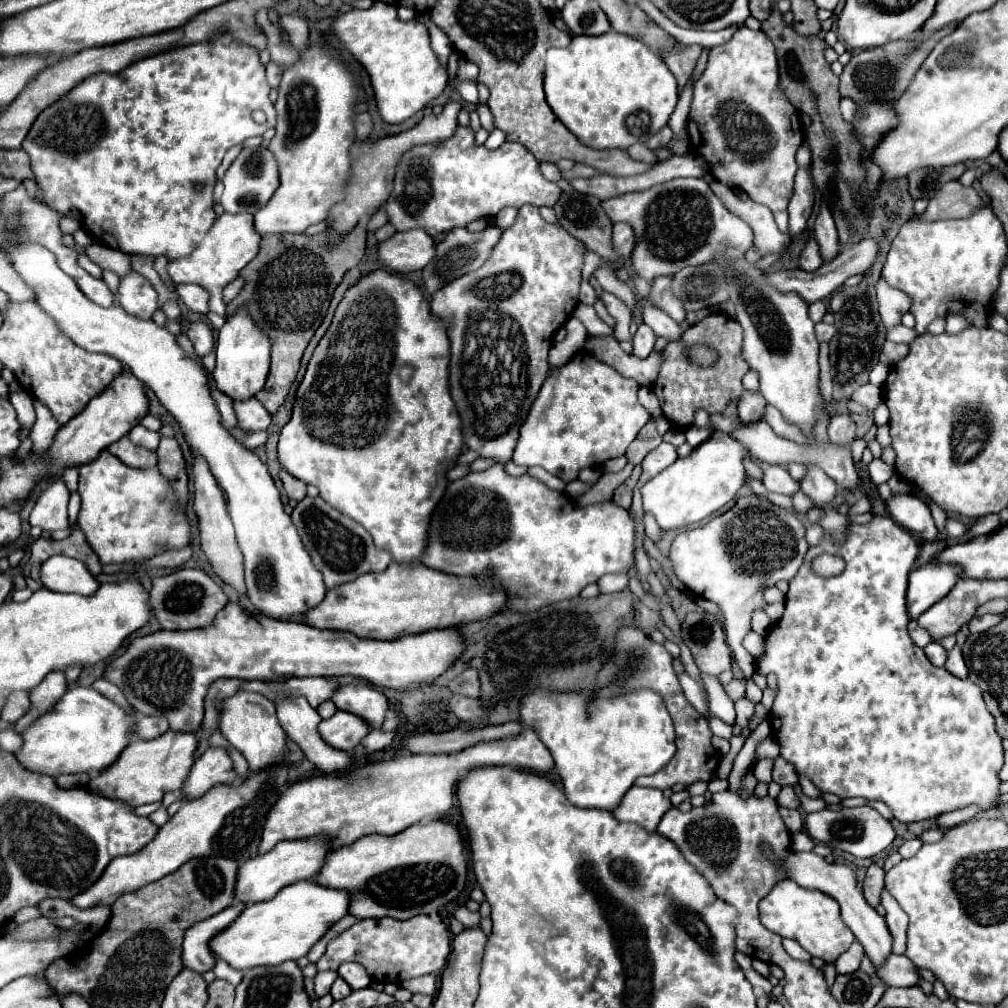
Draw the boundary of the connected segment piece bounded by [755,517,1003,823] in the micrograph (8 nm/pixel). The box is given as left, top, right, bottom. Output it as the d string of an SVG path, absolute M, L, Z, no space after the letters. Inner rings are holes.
M873 517L871 523L867 525L851 525L849 537L843 545L833 543L829 535L823 537L823 541L817 547L811 547L805 555L805 561L795 575L793 581L789 581L789 591L785 597L785 613L783 619L767 633L765 637L765 647L763 653L755 659L757 673L759 675L769 675L775 673L777 683L779 683L779 693L775 697L773 709L771 709L771 729L773 737L781 745L781 757L795 767L799 775L805 775L807 779L813 781L817 789L823 793L835 793L839 797L865 797L865 799L879 799L887 803L895 815L895 819L903 823L913 823L913 821L923 821L923 819L933 819L939 817L941 813L955 811L967 805L983 805L989 807L995 797L999 795L999 771L1003 765L1003 747L1001 747L1001 737L995 731L995 719L985 707L985 701L979 693L979 687L971 683L969 679L959 679L951 675L947 669L937 669L931 665L927 657L919 657L915 643L911 641L907 633L907 625L911 621L907 613L907 577L911 573L911 567L917 559L919 547L911 533L907 533L903 527L899 527L891 517ZM823 553L829 555L839 555L845 559L845 569L837 577L821 577L811 569L811 561Z

